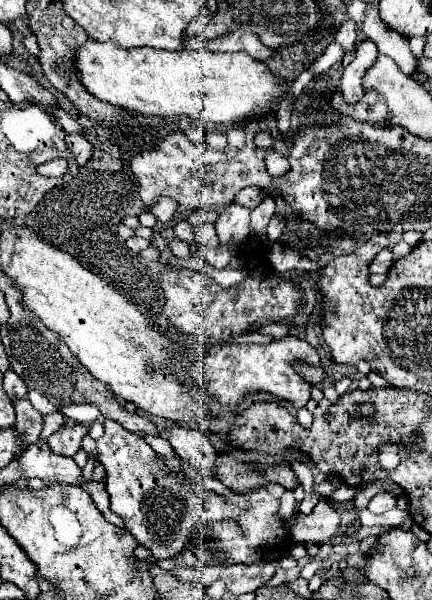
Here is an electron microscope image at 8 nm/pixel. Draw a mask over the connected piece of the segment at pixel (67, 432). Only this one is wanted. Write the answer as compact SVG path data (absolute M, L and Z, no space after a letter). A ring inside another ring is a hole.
M79 423L75 425L65 425L61 427L57 433L53 433L47 443L49 443L49 449L53 453L59 453L59 455L67 455L67 457L73 457L79 449L81 449L81 439L87 435L87 429Z

